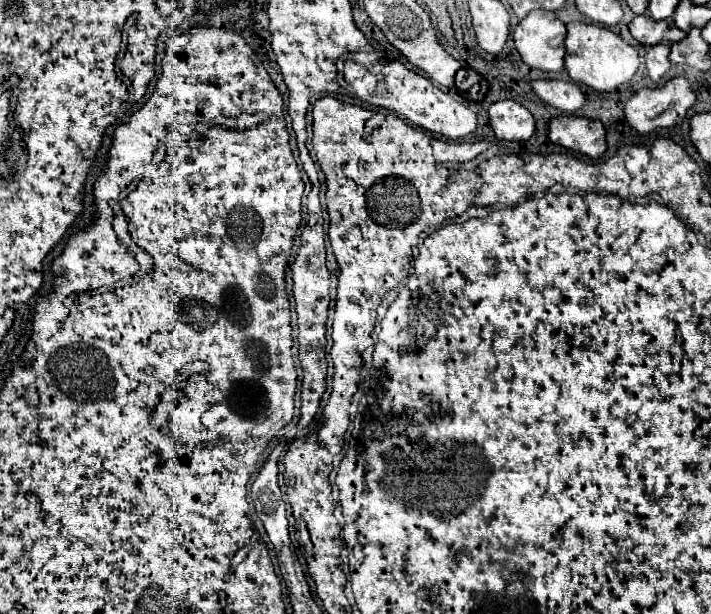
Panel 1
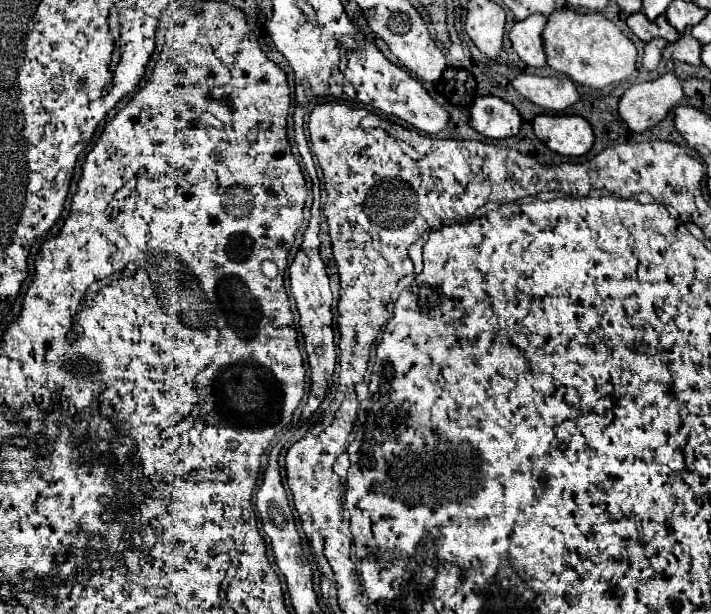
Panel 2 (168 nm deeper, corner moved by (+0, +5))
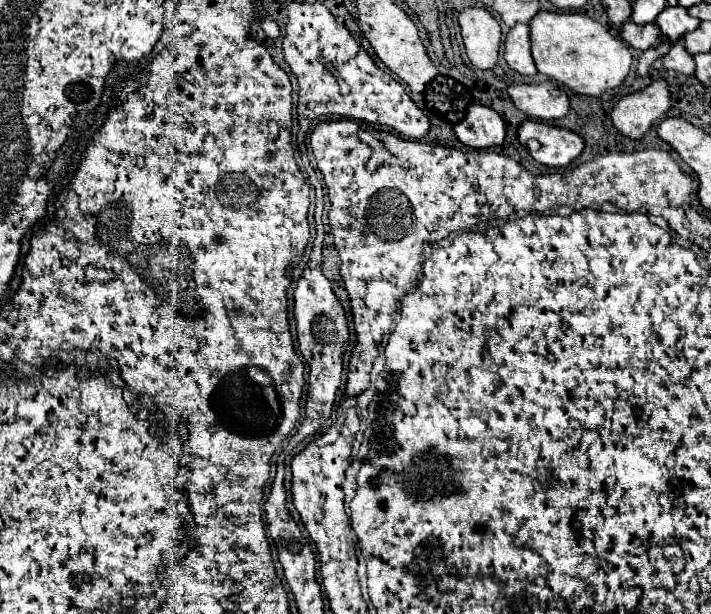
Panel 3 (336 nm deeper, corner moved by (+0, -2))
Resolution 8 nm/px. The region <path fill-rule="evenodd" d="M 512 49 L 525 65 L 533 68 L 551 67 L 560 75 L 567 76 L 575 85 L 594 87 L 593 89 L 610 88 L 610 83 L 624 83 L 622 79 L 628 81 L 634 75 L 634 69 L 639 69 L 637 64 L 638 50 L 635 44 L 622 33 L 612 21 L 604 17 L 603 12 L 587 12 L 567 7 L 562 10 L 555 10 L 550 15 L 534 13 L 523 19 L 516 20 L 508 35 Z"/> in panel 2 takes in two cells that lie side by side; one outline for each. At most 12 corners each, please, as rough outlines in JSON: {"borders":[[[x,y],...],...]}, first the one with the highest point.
{"borders":[[[603,12],[547,16],[546,65],[575,85],[634,75],[638,50]],[[547,16],[516,20],[508,35],[525,65],[546,66],[542,31]]]}

